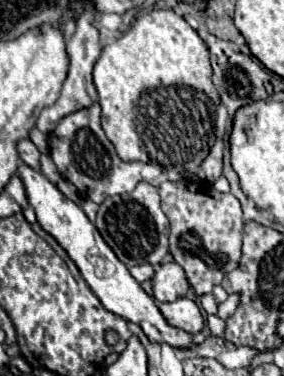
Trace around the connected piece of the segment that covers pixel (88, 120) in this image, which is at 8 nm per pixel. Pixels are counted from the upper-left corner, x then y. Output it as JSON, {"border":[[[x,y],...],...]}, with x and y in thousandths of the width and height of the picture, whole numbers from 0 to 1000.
{"border":[[[292,287],[229,309],[173,356],[180,420],[208,463],[264,489],[285,521],[356,543],[377,521],[461,511],[496,484],[496,431],[433,431],[356,340],[356,287]]]}

